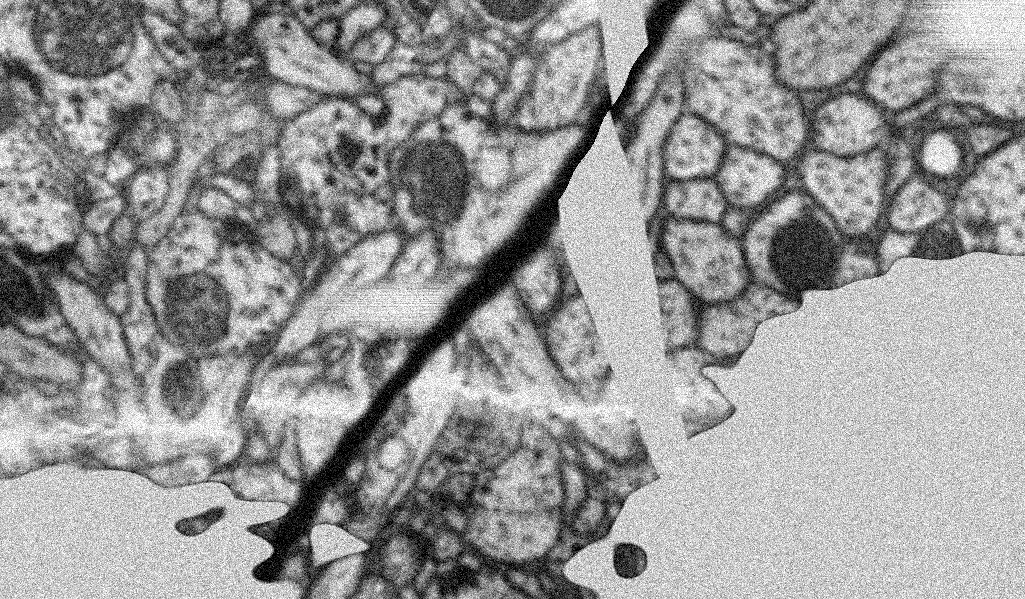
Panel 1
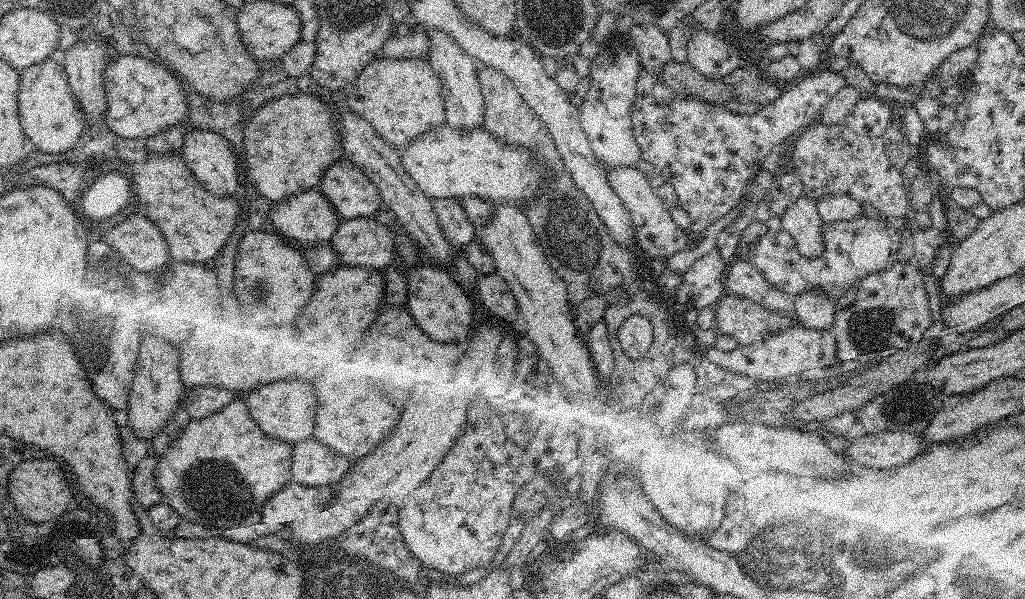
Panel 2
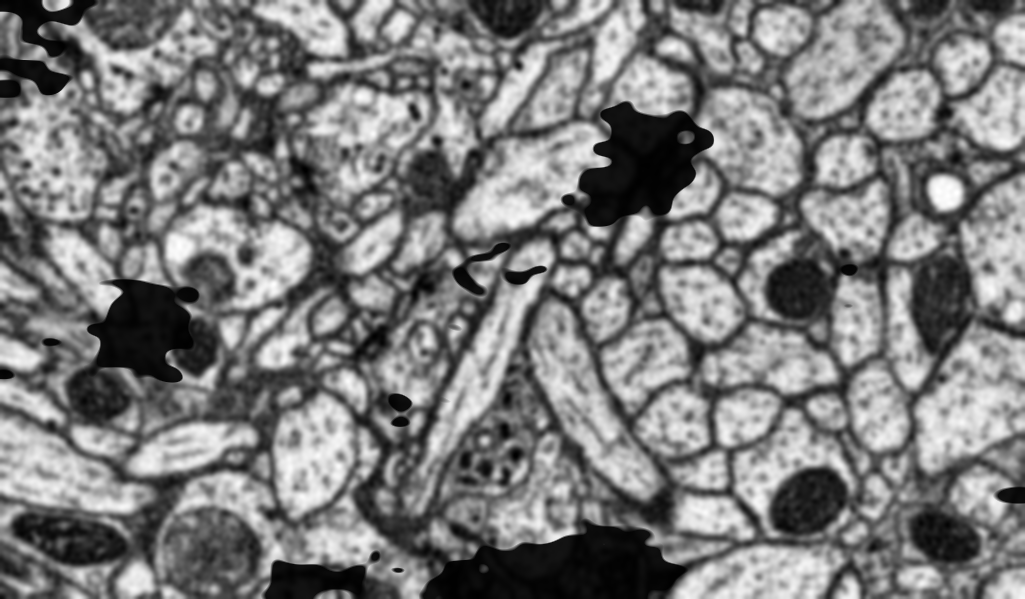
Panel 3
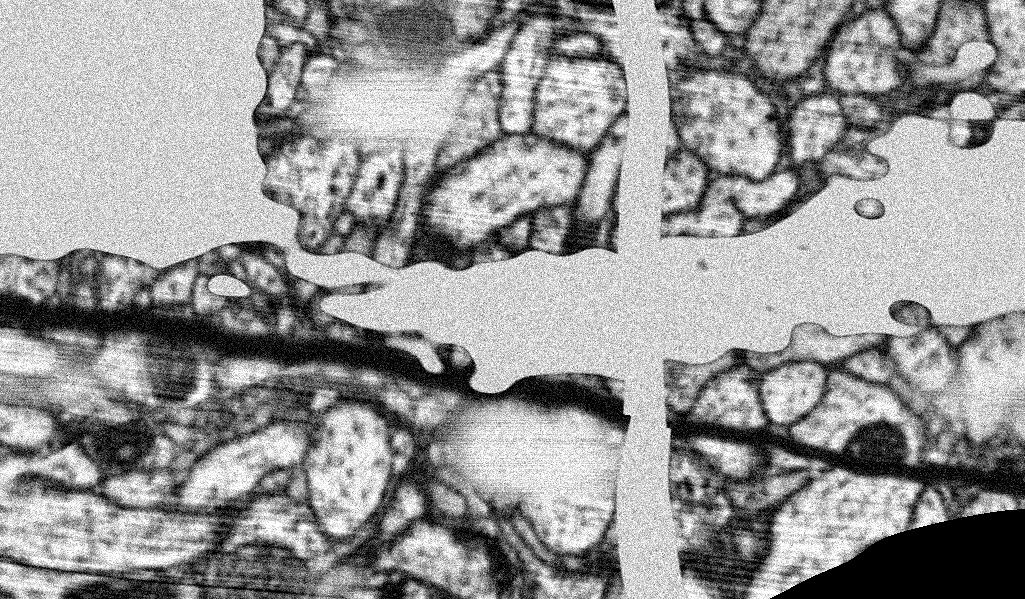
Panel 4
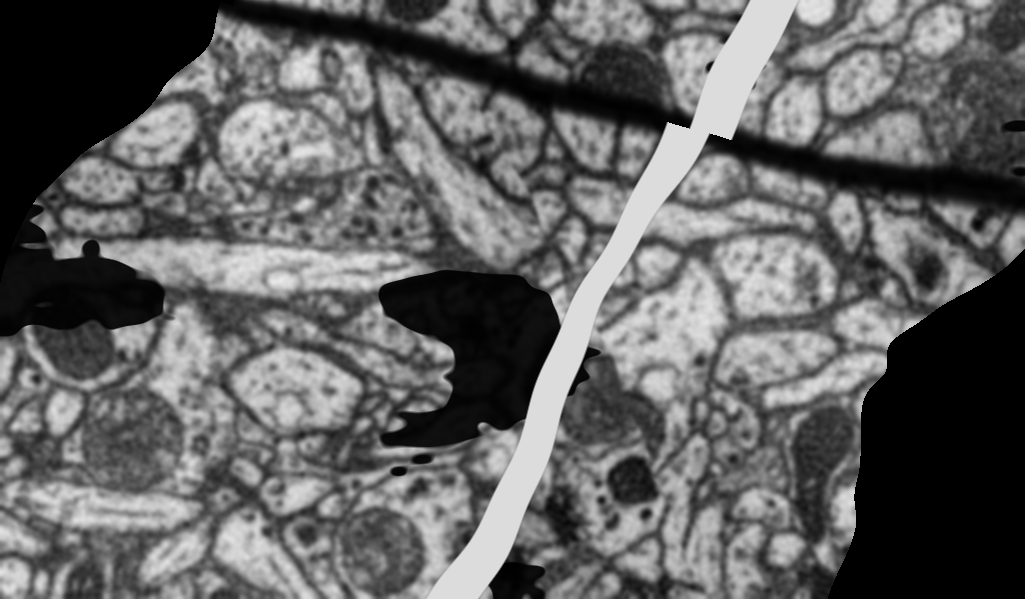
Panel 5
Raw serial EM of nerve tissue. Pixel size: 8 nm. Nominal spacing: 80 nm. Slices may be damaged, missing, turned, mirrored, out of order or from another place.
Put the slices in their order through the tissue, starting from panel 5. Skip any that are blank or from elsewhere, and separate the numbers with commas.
5, 1, 3, 4, 2

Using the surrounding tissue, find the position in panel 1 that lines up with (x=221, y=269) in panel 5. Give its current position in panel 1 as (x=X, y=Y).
(x=372, y=502)

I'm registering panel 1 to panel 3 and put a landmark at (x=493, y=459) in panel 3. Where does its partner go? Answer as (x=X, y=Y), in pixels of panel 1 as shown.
(x=478, y=432)

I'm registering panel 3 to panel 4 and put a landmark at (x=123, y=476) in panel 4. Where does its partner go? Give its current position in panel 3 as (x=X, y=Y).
(x=100, y=427)

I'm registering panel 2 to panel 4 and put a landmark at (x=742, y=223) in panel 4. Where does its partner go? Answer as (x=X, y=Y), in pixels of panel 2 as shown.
(x=335, y=245)

